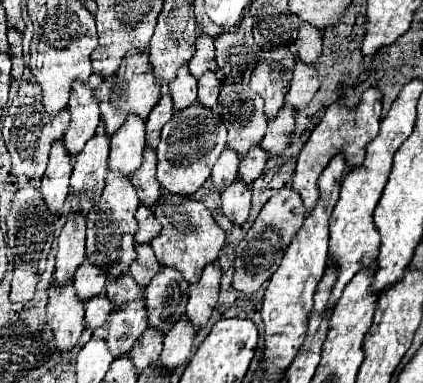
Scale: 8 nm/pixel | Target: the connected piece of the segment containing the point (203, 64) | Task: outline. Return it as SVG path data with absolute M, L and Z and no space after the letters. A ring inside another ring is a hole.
M200 33L196 39L196 53L188 63L194 77L200 77L204 71L214 67L214 37Z

